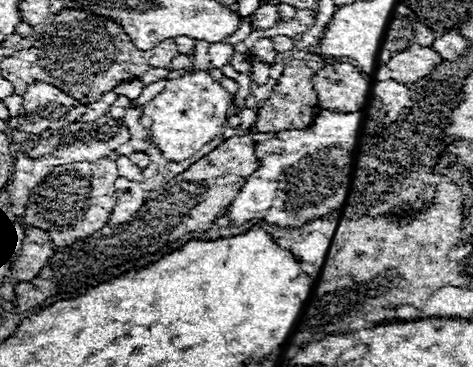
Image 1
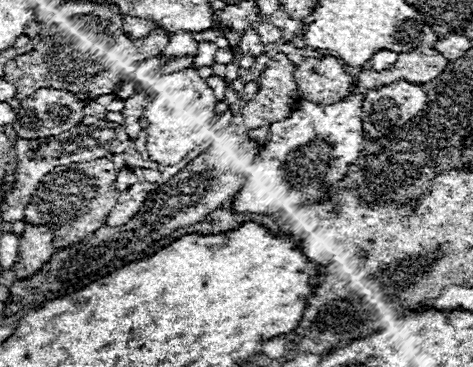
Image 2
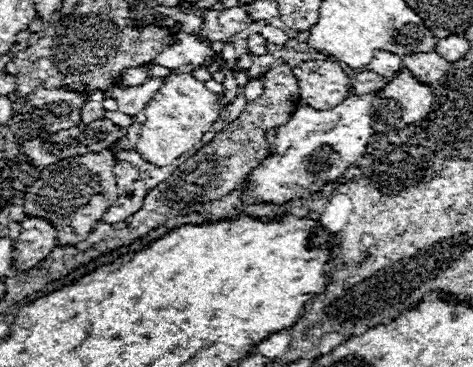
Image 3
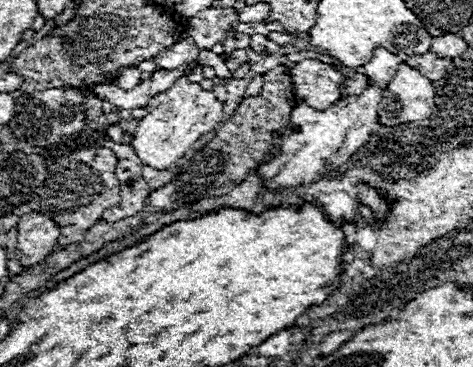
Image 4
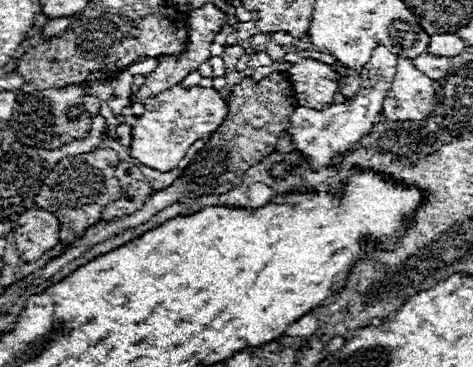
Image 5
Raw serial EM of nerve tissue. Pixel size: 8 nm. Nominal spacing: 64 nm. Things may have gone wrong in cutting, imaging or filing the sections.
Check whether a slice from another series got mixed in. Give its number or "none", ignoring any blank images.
none

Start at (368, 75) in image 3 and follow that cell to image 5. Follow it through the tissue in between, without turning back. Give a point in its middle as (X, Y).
(348, 85)

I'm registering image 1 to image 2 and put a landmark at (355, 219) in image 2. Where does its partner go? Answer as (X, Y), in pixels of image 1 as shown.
(349, 219)

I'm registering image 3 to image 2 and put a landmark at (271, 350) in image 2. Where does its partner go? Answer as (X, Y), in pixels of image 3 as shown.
(268, 347)

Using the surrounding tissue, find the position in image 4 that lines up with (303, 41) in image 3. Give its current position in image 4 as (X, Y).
(303, 41)

